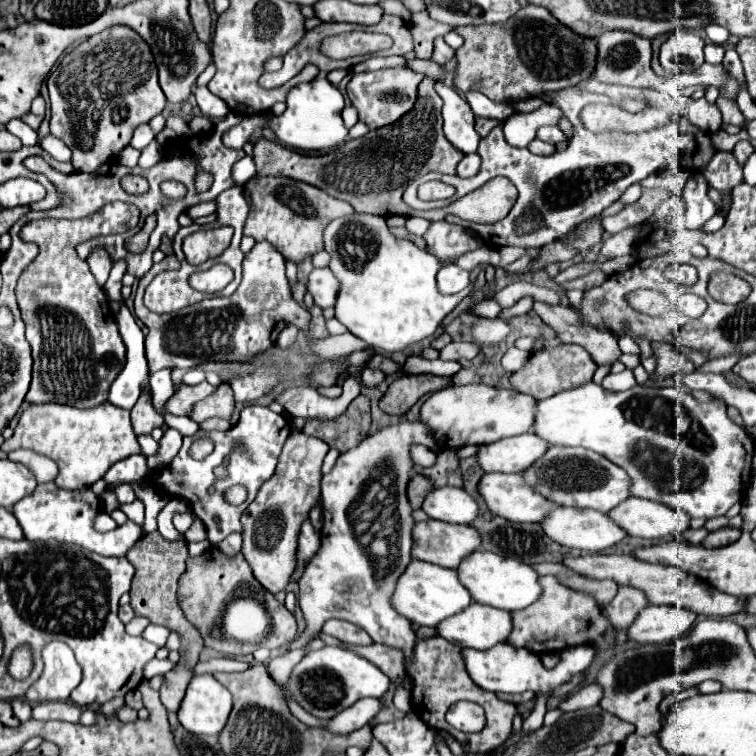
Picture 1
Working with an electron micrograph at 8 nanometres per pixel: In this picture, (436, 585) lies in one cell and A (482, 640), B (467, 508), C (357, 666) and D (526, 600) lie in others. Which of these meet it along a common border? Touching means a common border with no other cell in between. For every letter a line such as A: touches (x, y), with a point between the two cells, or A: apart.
A: touches (452, 615)
B: apart
C: apart
D: touches (463, 585)

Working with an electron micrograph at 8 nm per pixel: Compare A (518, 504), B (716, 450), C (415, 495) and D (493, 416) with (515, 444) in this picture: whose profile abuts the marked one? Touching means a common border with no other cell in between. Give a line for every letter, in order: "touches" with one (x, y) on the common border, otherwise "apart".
A: touches (503, 472)
B: touches (541, 438)
C: apart
D: touches (505, 437)

